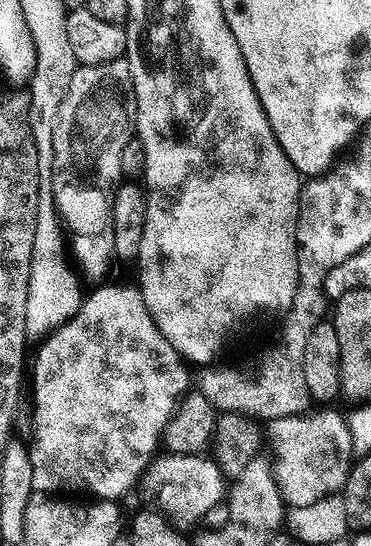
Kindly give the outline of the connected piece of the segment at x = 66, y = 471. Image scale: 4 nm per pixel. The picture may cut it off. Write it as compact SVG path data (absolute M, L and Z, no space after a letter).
M100 285L92 294L85 296L80 302L80 310L64 322L55 326L52 333L40 345L36 358L30 361L30 381L32 377L32 441L28 455L33 467L33 487L40 495L56 495L59 489L89 489L91 496L105 501L116 501L124 497L135 485L141 484L142 478L147 474L149 466L162 445L162 438L172 417L176 414L176 408L182 398L189 392L188 369L189 362L181 357L174 347L170 347L170 339L158 331L146 303L142 299L139 288L132 285Z

